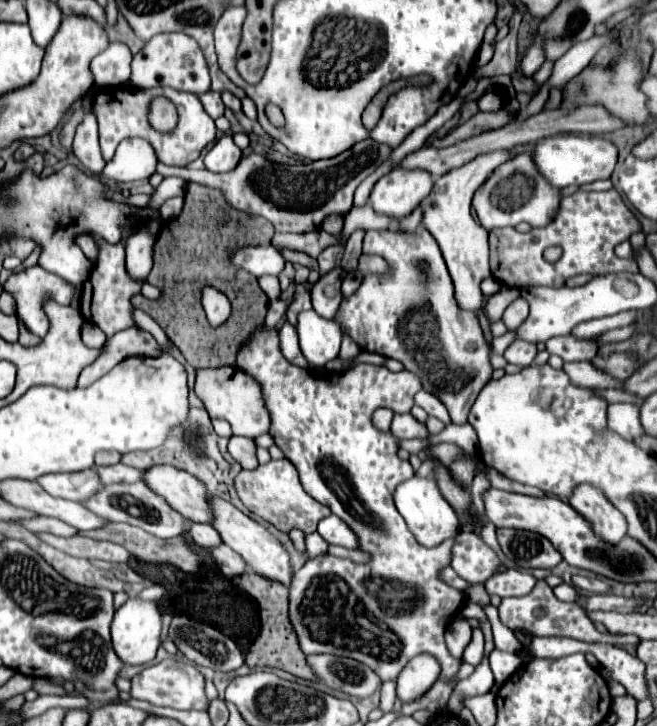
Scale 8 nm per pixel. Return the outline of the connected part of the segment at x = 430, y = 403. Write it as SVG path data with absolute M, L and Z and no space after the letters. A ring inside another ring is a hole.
M419 390L415 394L415 404L421 406L429 416L435 416L439 418L441 422L449 424L449 414L447 414L447 408L441 404L441 400L437 400L437 396L433 396L431 392L425 392L425 390Z

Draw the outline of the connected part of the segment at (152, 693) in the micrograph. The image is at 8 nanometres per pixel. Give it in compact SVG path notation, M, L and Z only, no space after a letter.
M167 658L155 666L141 670L131 680L131 696L137 700L147 700L157 706L171 706L177 710L207 710L209 700L203 690L203 674L189 662L179 662Z

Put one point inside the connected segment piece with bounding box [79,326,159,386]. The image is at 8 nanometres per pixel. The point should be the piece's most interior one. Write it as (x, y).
(133, 342)

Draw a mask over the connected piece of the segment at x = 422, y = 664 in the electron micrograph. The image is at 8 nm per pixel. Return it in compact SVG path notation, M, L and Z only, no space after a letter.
M415 656L399 674L397 698L401 704L421 698L439 678L439 664L433 656Z

